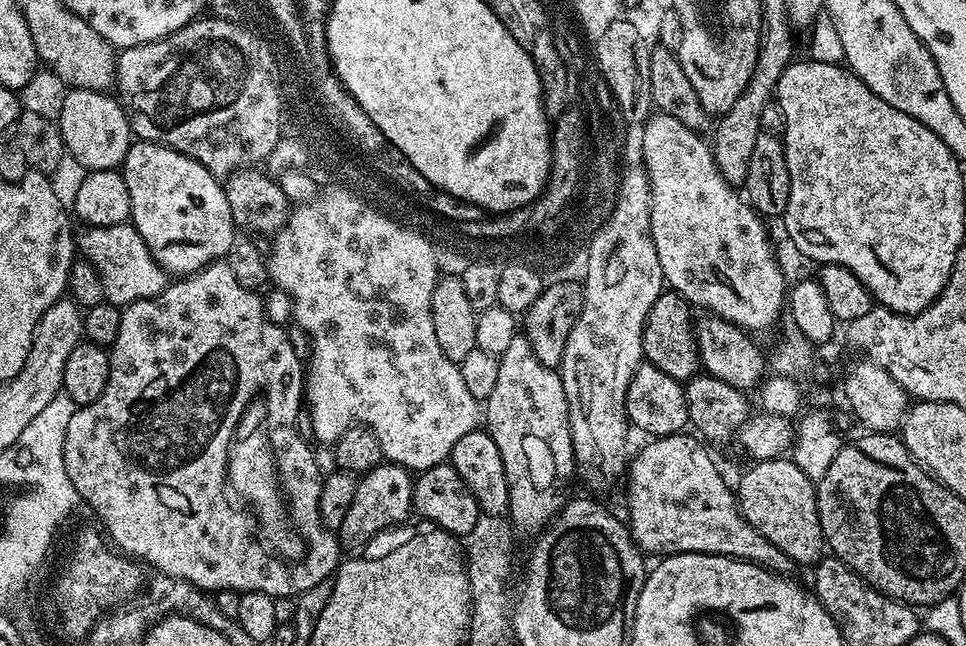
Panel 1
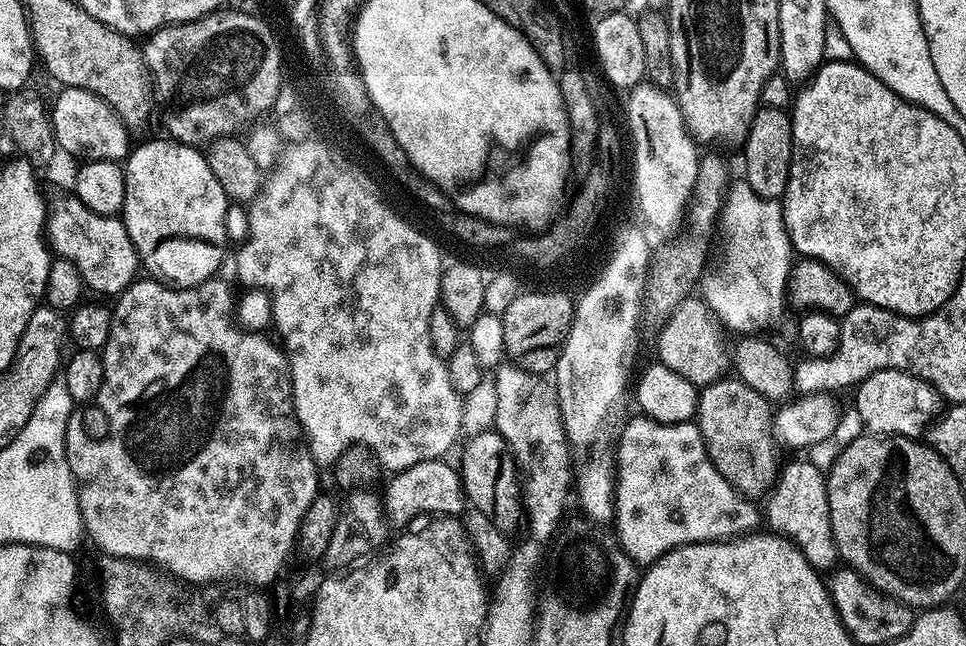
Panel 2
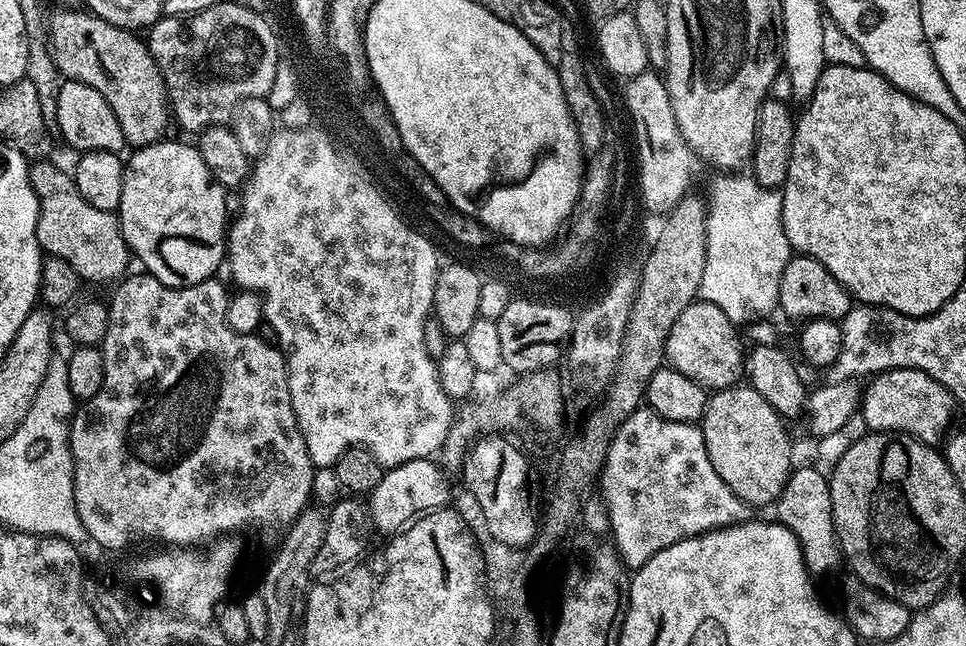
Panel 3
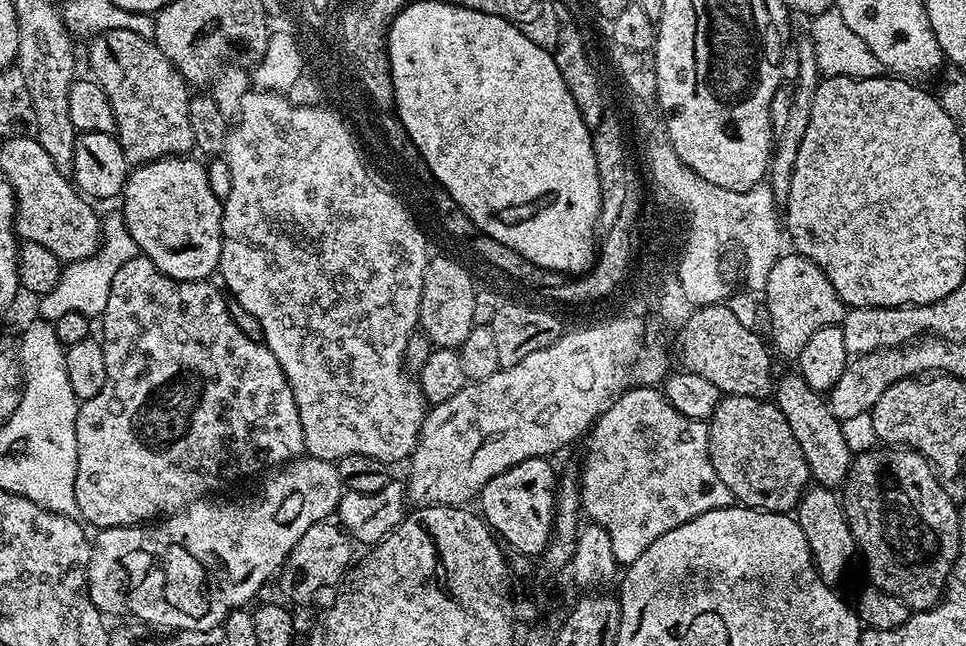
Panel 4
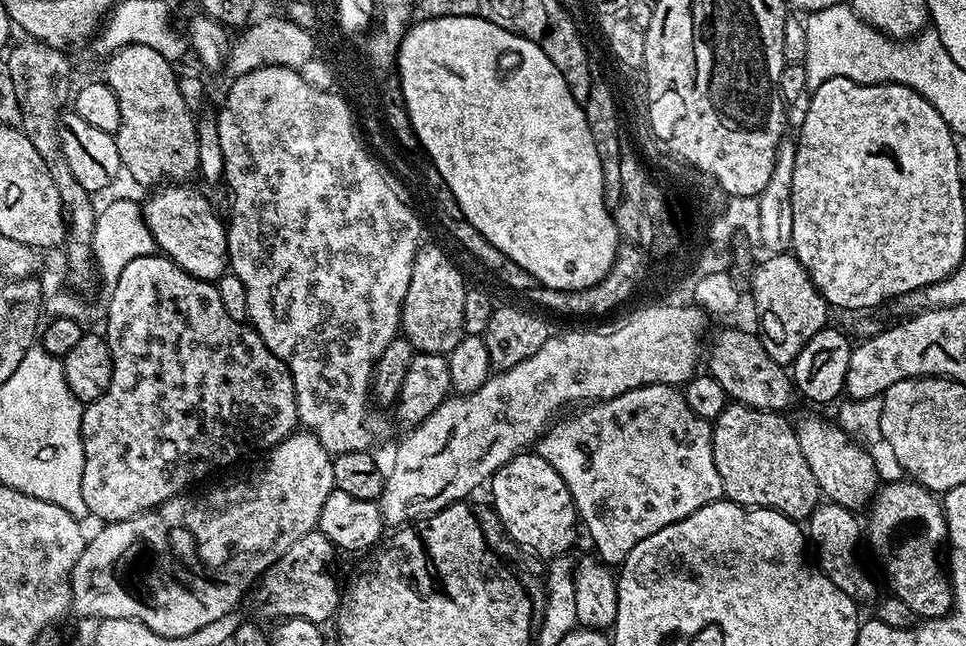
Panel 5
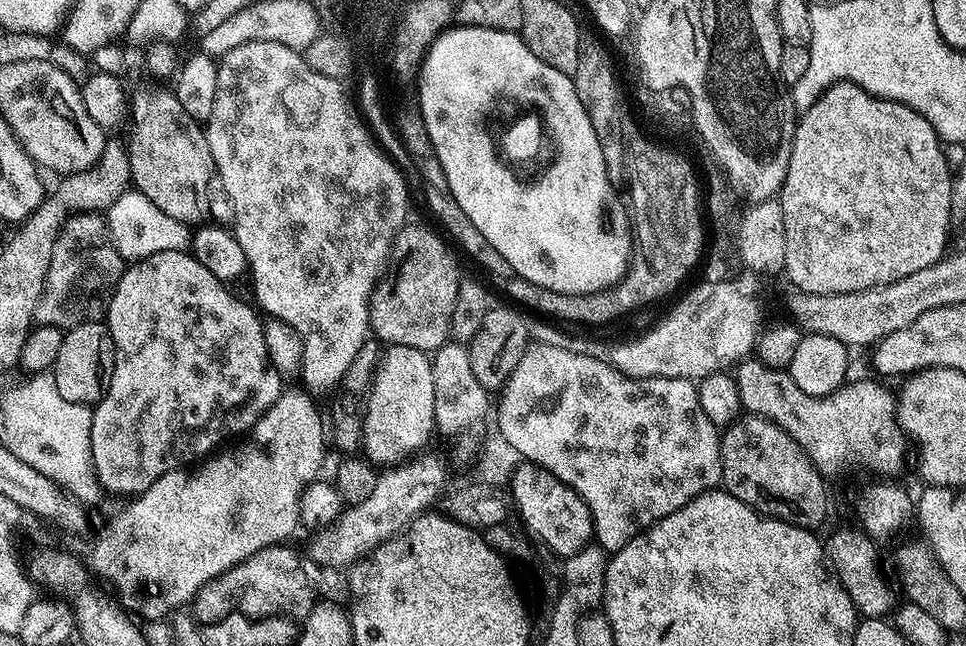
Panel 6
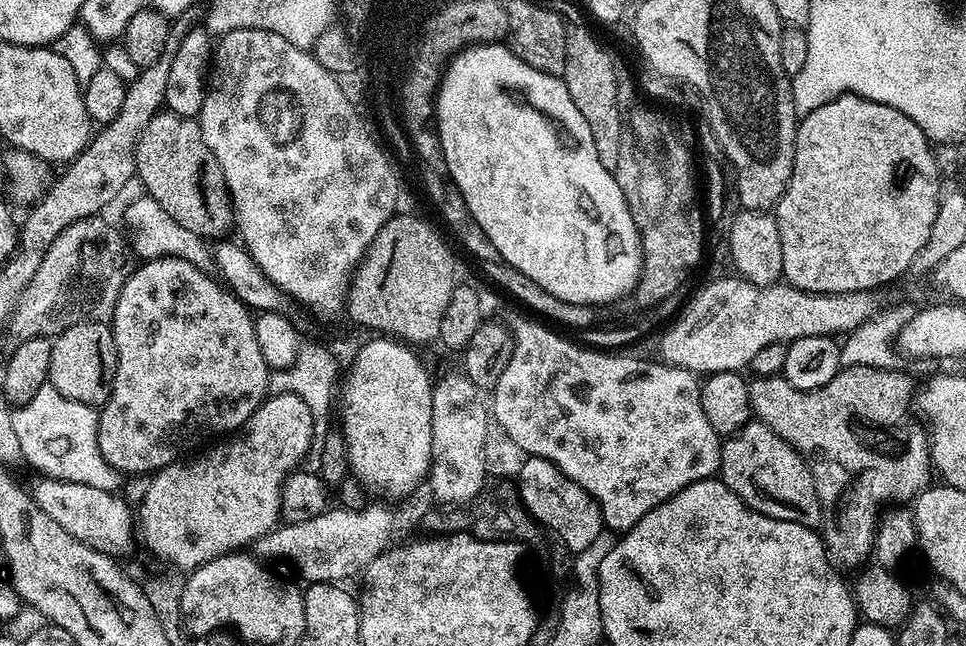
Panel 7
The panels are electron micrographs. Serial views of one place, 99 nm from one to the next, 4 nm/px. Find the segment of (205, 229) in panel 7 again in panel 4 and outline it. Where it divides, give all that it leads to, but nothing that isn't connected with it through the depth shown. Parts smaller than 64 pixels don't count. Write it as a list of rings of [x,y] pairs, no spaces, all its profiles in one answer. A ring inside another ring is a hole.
[[[112,29],[94,36],[88,48],[91,75],[102,86],[116,119],[115,137],[126,154],[129,165],[149,164],[164,156],[182,156],[194,148],[190,130],[188,101],[190,86],[180,71],[162,54],[155,39],[134,34],[131,30]]]

